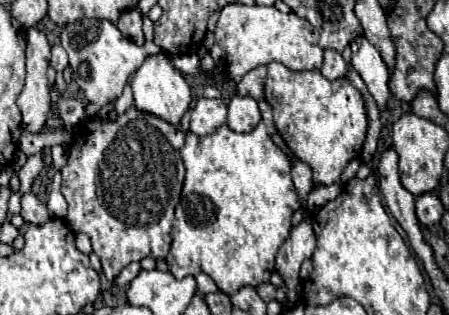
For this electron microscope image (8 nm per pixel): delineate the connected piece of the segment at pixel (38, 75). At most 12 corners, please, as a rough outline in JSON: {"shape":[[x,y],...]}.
{"shape":[[26,30],[22,126],[42,132],[52,106],[46,68],[50,44]]}

